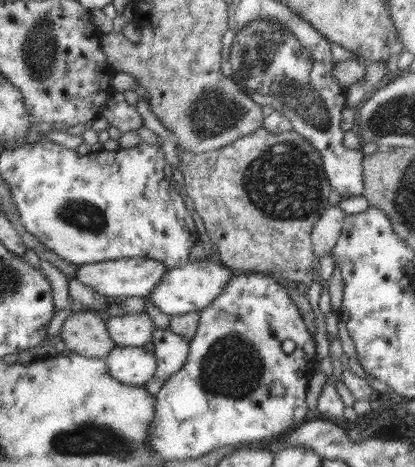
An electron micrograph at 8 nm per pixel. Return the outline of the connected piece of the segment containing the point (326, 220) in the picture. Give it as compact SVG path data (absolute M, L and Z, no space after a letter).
M340 205L328 206L312 227L311 243L316 258L332 252L343 228L346 212Z

